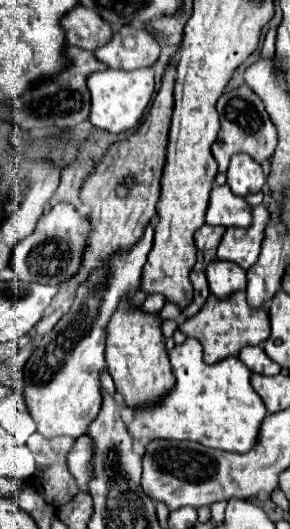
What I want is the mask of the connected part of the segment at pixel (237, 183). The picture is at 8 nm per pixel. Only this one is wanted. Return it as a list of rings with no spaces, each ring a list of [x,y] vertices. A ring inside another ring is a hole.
[[[234,154],[228,168],[228,186],[238,196],[256,194],[262,190],[266,178],[262,166],[254,162],[248,154]]]

